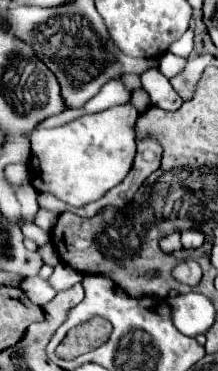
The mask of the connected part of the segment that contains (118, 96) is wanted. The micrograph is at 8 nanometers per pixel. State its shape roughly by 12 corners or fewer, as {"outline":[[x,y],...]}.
{"outline":[[112,79],[78,113],[96,113],[130,101],[124,81]]}

